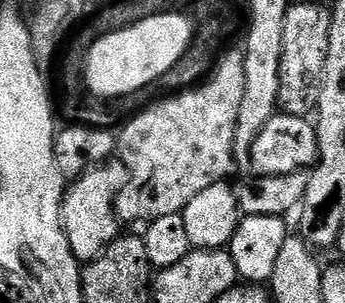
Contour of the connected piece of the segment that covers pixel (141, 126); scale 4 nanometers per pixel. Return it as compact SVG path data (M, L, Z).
M241 48L229 49L219 56L205 81L143 108L121 126L122 134L119 132L116 137L116 153L122 166L126 168L128 180L114 200L114 210L118 213L119 222L149 223L164 215L181 213L184 207L188 207L188 203L192 203L192 199L196 199L196 195L200 195L200 191L204 191L204 187L212 187L217 181L226 181L229 178L230 168L235 168L236 165L236 119L240 116L245 85L245 52Z

